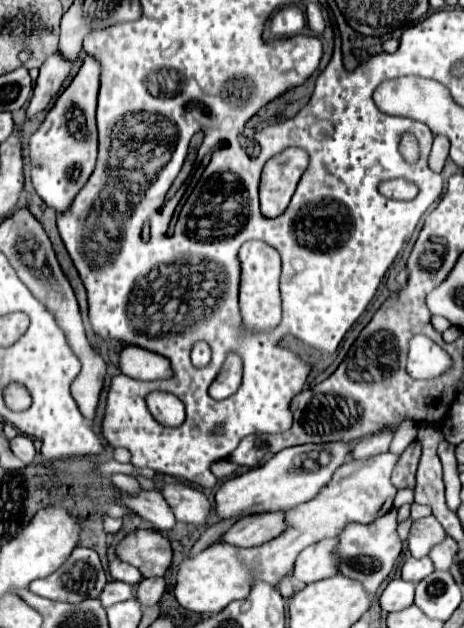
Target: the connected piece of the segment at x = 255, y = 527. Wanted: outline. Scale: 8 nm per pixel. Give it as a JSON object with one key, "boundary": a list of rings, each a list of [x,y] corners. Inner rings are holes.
{"boundary":[[[283,510],[251,514],[251,516],[241,518],[231,530],[227,530],[223,536],[223,542],[229,542],[241,548],[261,546],[269,542],[271,538],[281,536],[287,528],[289,528],[289,522]]]}

